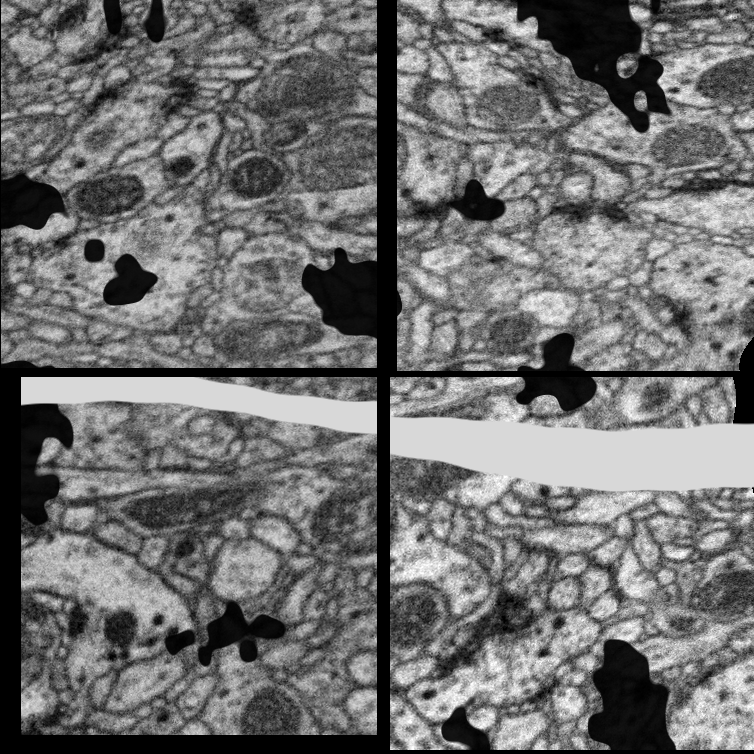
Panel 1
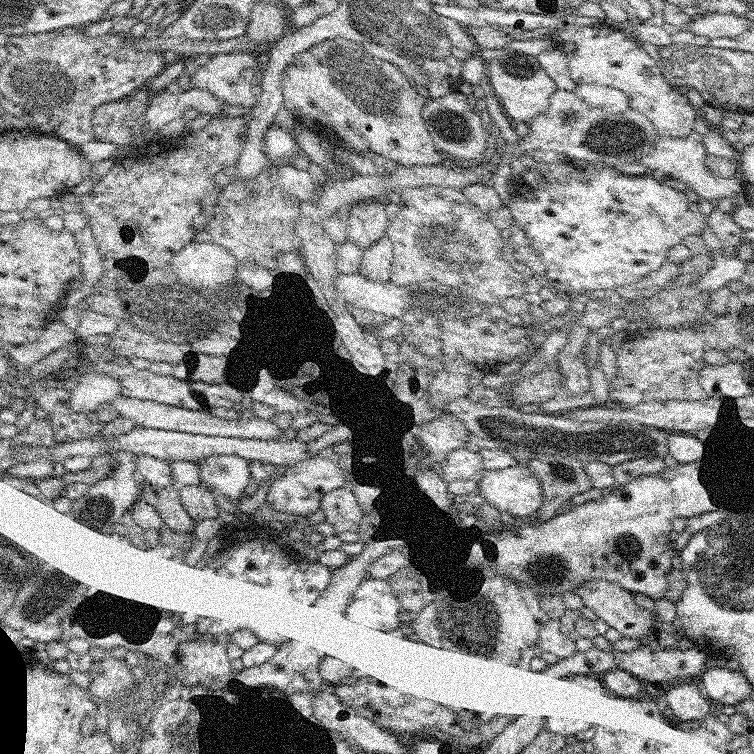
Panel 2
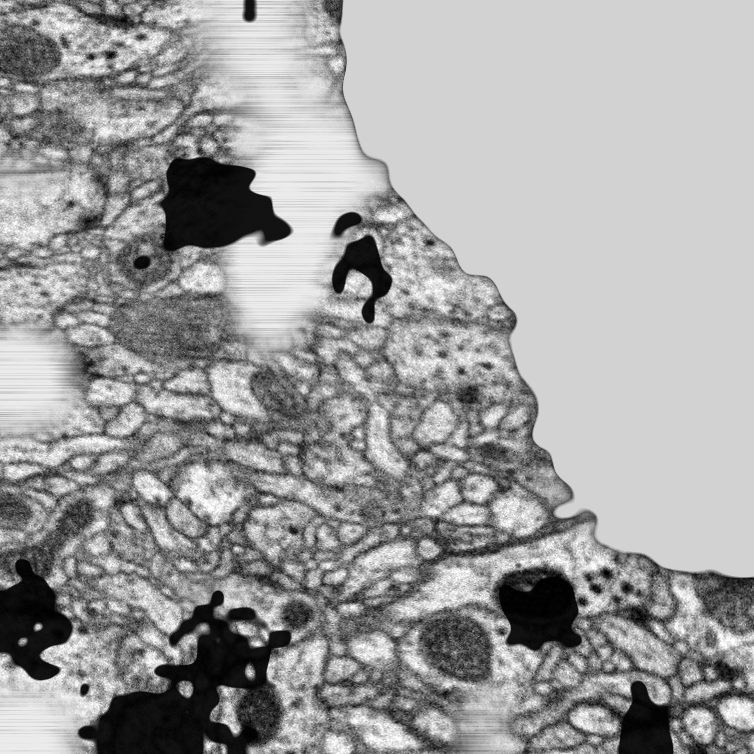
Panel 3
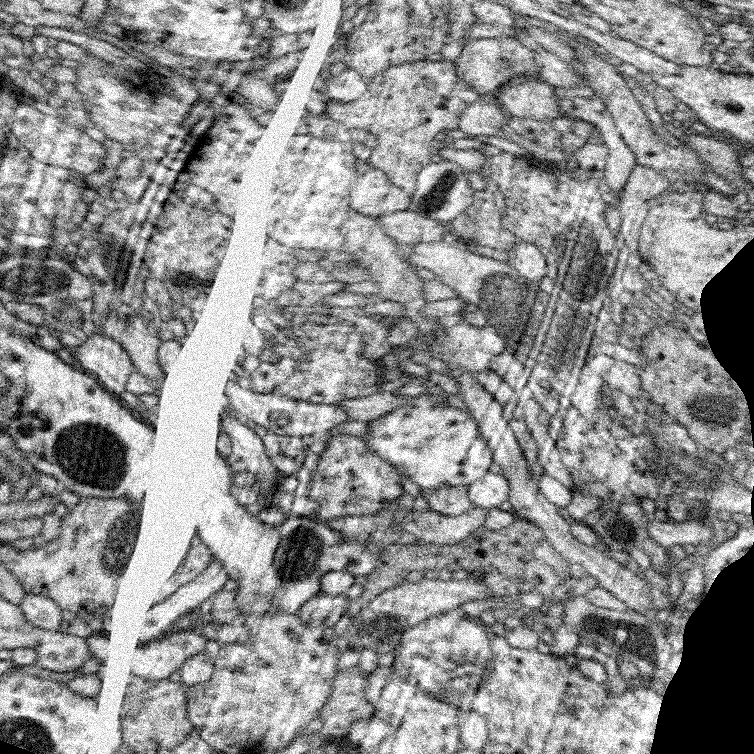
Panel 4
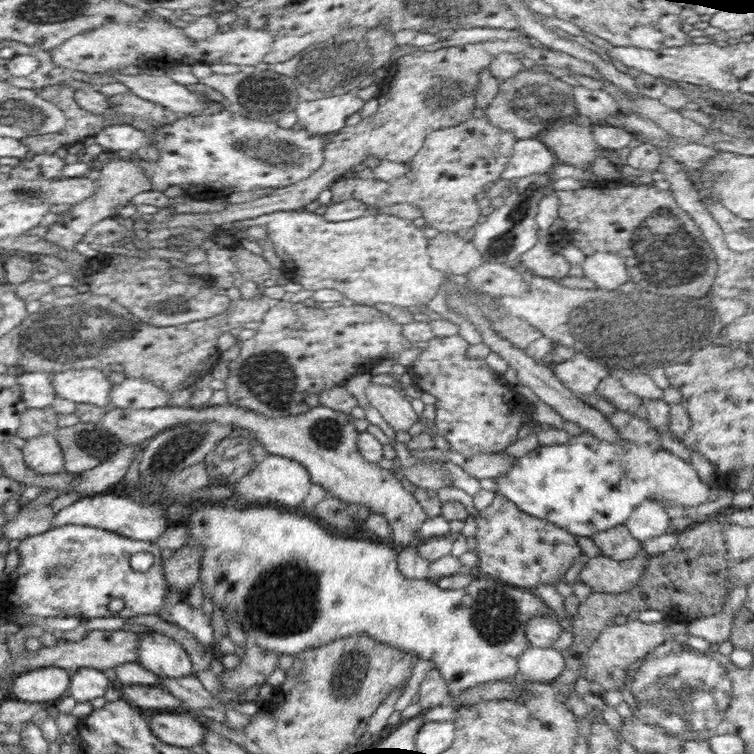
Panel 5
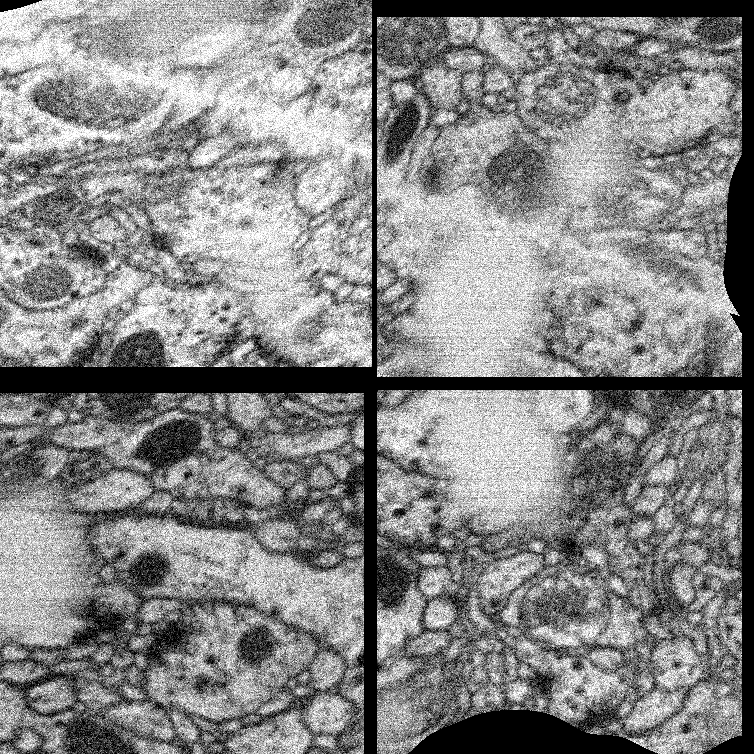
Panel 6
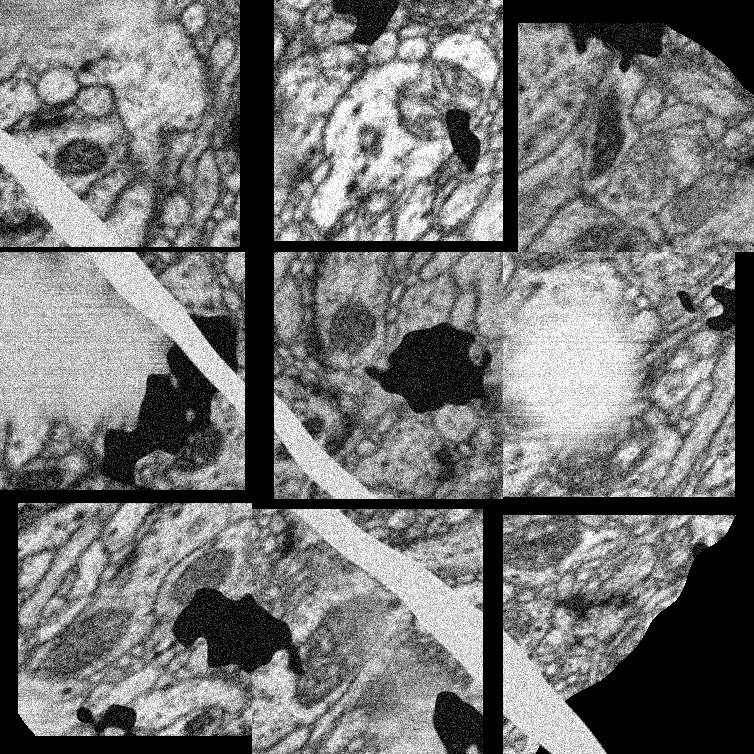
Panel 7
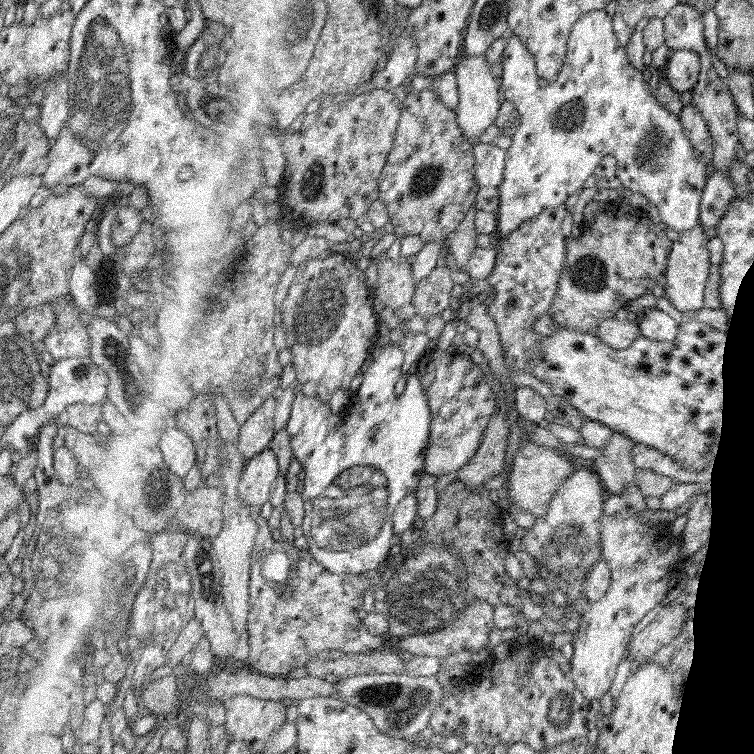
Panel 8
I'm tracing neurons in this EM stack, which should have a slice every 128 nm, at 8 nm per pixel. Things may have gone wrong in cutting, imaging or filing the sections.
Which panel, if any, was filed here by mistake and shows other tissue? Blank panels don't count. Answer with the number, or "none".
none

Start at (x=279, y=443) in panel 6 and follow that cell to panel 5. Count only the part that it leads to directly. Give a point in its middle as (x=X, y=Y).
(x=488, y=466)

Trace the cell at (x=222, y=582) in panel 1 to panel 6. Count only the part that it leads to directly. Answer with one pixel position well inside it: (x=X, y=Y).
(x=116, y=491)

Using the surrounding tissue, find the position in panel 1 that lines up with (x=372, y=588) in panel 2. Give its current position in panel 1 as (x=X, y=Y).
(x=369, y=692)

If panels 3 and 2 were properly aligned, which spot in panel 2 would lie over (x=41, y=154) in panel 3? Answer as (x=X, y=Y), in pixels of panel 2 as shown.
(x=19, y=113)

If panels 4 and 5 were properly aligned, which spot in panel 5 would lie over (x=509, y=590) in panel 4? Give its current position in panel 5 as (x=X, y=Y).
(x=711, y=608)

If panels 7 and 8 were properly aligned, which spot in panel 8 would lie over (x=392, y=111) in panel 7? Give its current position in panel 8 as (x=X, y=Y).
(x=377, y=469)

